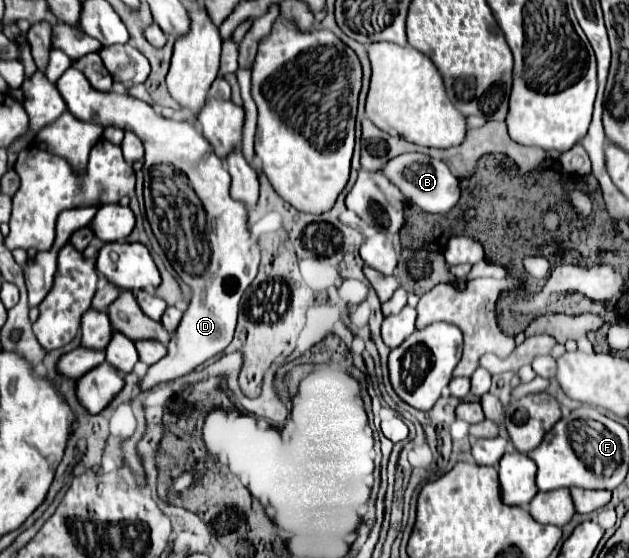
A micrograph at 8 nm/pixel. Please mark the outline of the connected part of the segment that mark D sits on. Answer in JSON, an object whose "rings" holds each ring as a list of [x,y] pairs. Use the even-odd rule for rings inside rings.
{"rings":[[[71,66],[65,70],[65,74],[57,80],[57,90],[61,92],[67,110],[73,112],[79,120],[93,120],[101,126],[119,126],[123,130],[133,130],[141,142],[143,142],[145,154],[143,169],[152,169],[157,164],[173,164],[173,166],[159,166],[159,172],[169,174],[163,178],[169,178],[169,216],[181,216],[181,224],[167,222],[167,212],[153,212],[155,208],[153,198],[147,196],[147,218],[153,228],[155,238],[159,240],[165,256],[173,264],[175,272],[181,276],[183,282],[187,282],[193,290],[193,298],[189,308],[183,314],[183,320],[173,334],[173,340],[167,346],[167,356],[161,358],[157,364],[153,364],[147,374],[139,380],[141,390],[151,390],[157,384],[171,382],[179,376],[185,376],[193,372],[199,364],[207,362],[215,354],[223,352],[227,344],[233,338],[237,314],[239,314],[239,300],[247,286],[253,282],[259,270],[261,262],[261,248],[259,242],[251,236],[249,230],[249,214],[243,202],[233,200],[229,194],[231,188],[231,176],[225,168],[225,162],[213,152],[211,144],[205,140],[205,136],[187,122],[175,122],[167,120],[161,114],[157,114],[149,104],[129,96],[129,94],[115,94],[115,92],[95,92],[85,78],[81,70]],[[179,170],[187,174],[189,184],[201,196],[201,202],[205,204],[205,224],[201,228],[191,226],[191,214],[185,210],[185,202],[181,198],[179,190]],[[209,226],[213,230],[213,244],[209,244]]]}

